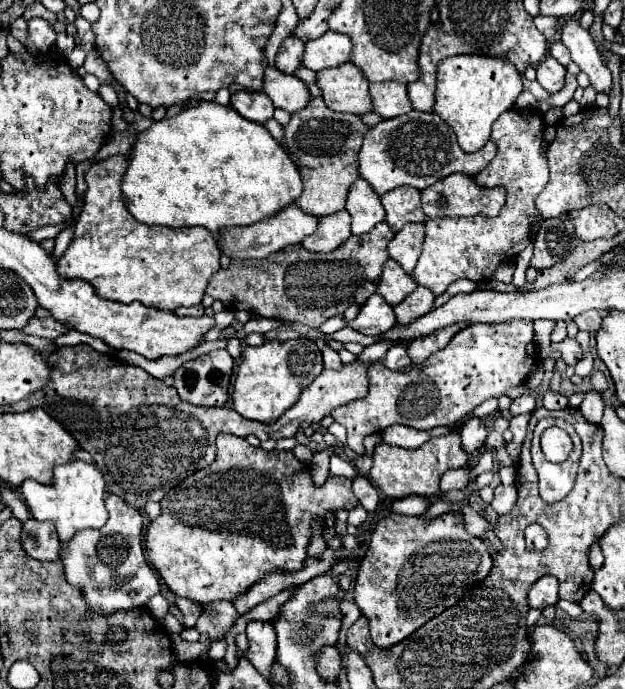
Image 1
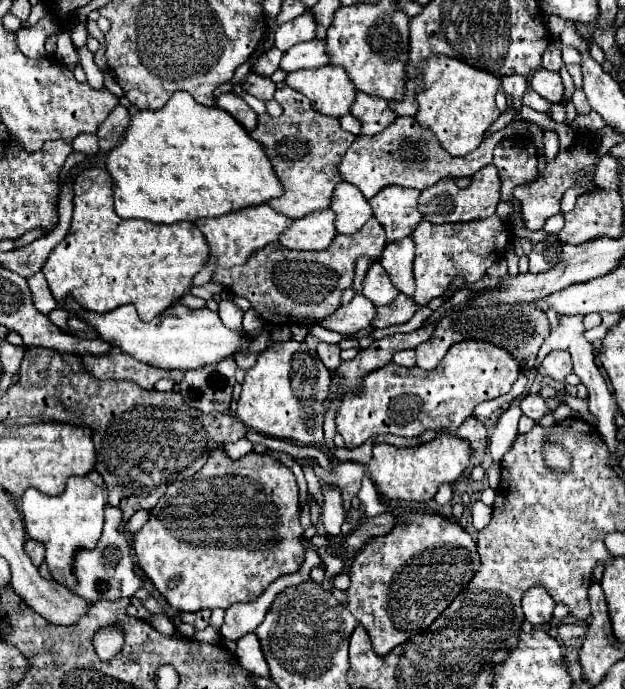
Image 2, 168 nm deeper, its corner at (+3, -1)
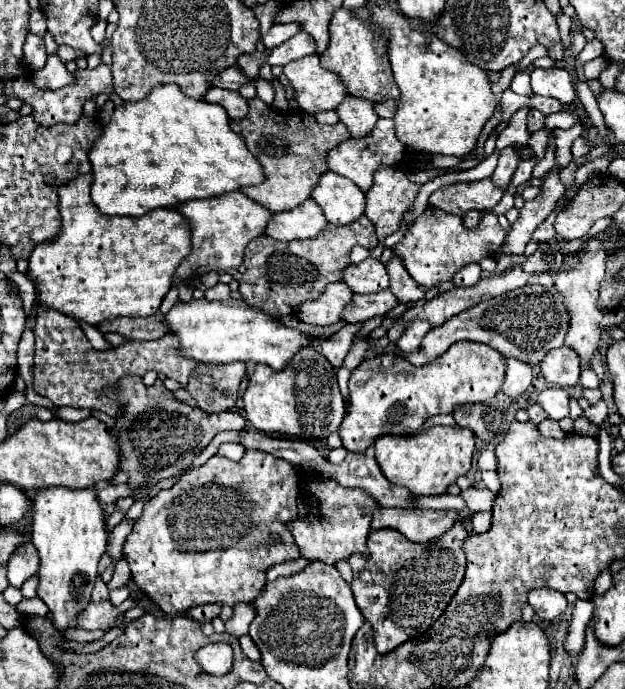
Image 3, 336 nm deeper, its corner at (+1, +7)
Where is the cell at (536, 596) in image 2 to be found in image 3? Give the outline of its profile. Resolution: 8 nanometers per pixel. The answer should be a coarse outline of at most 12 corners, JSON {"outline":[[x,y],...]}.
{"outline":[[550,588],[528,592],[528,604],[542,620],[566,610],[564,594]]}

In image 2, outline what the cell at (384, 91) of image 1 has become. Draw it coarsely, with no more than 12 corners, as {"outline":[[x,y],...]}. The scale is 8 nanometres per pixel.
{"outline":[[362,92],[350,108],[362,136],[378,134],[396,120],[388,100]]}

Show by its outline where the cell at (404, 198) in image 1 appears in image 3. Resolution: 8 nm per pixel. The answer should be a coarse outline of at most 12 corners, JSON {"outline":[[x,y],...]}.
{"outline":[[382,168],[366,192],[380,242],[400,230],[420,188]]}

